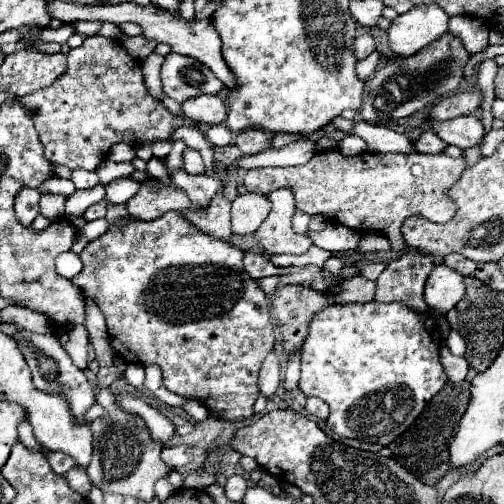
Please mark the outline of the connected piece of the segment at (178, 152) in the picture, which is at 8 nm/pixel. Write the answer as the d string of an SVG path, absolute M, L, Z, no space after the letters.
M174 142L174 150L164 158L164 164L166 164L166 168L168 170L174 170L174 168L182 168L182 144L178 144L176 146L176 142Z

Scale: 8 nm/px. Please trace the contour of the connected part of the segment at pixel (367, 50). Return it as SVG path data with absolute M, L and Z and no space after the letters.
M364 34L364 36L358 36L354 40L354 58L356 60L364 60L368 58L372 52L376 50L376 42L370 34Z

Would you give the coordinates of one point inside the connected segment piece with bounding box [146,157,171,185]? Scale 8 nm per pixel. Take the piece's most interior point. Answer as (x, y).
(155, 167)

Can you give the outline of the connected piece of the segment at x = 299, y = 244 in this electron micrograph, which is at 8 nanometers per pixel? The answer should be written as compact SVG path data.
M280 188L268 198L272 202L272 212L254 234L258 246L266 254L304 254L312 246L312 240L292 230L292 216L296 210L294 194L288 188Z

